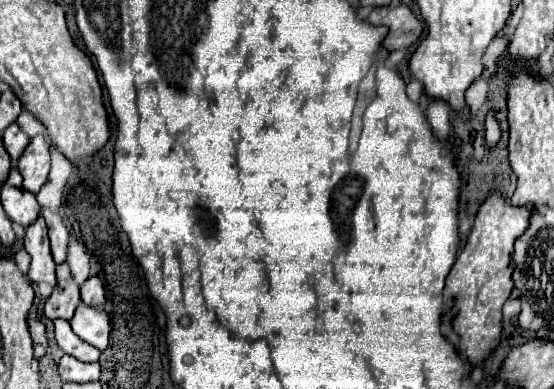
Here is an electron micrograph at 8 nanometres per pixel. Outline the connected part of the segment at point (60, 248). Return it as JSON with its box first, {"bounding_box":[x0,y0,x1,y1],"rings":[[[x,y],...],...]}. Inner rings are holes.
{"bounding_box":[42,210,68,264],"rings":[[[42,210],[42,216],[46,220],[48,226],[48,234],[50,234],[50,244],[52,244],[52,254],[54,254],[54,262],[62,264],[66,260],[66,248],[68,248],[68,230],[62,222],[62,218],[50,210]]]}

